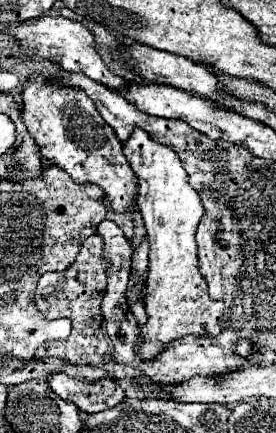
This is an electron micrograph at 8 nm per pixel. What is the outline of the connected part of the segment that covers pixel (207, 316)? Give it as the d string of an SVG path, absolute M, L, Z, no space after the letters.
M136 128L130 138L122 142L122 148L138 176L136 204L150 240L150 272L144 292L148 322L140 326L134 350L142 360L154 360L172 340L188 334L218 334L222 330L224 306L208 296L206 280L200 274L196 230L204 216L204 206L198 192L188 184L188 174L178 154L170 146L156 142L142 128Z

